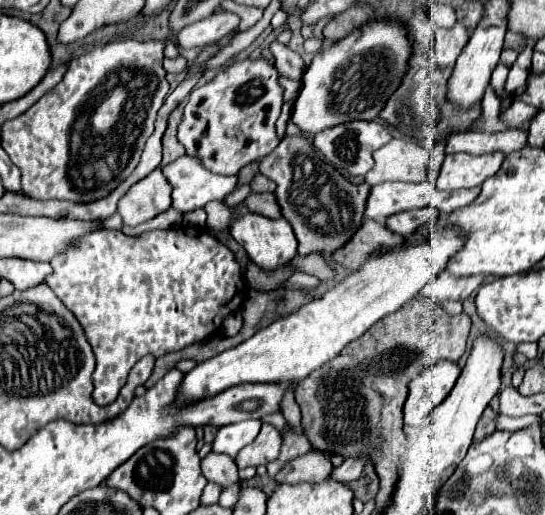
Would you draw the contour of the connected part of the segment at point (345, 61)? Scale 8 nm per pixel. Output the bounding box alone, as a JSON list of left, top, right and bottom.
[291,20,409,136]

